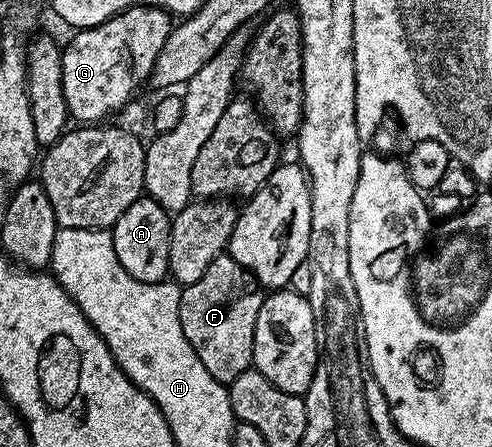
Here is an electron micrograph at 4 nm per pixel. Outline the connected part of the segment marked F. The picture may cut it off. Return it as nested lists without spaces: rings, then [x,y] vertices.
[[[227,252],[210,260],[205,274],[181,289],[182,332],[186,332],[190,348],[198,352],[198,360],[206,364],[206,372],[210,372],[214,380],[230,384],[252,366],[254,324],[258,324],[258,312],[265,297],[260,281]]]

